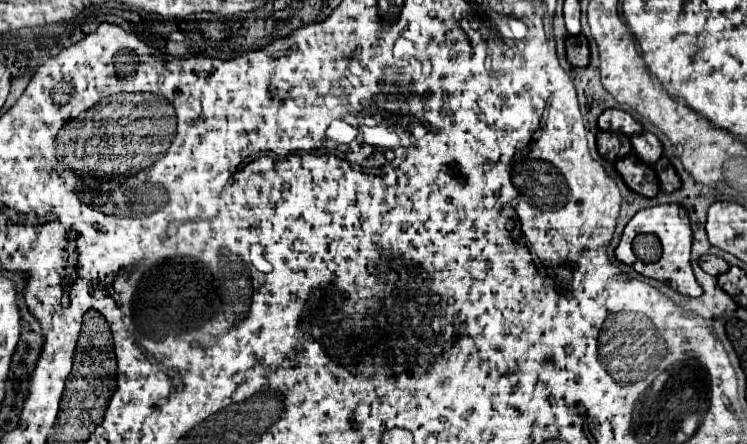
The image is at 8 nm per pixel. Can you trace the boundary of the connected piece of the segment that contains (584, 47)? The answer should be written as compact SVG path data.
M582 32L566 38L566 56L572 66L588 66L590 50L588 50L588 40Z

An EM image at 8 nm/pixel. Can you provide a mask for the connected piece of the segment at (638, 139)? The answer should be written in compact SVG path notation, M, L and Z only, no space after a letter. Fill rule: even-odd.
M642 132L642 134L634 134L630 140L632 140L632 148L636 150L636 154L638 154L644 162L654 164L654 162L660 158L660 154L662 154L662 144L660 144L660 140L658 140L654 134Z

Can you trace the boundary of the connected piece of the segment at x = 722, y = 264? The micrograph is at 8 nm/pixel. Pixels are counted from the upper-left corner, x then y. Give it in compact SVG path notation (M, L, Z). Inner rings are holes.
M706 254L706 256L700 258L700 268L702 268L704 272L712 274L712 276L718 276L718 274L726 272L730 266L728 266L728 262L726 262L724 258L718 258L718 256L710 256L710 254Z

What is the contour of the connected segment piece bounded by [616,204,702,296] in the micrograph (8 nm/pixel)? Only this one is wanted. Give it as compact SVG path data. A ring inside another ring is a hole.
M662 204L662 206L652 206L646 210L640 210L624 228L624 234L620 238L620 244L616 248L616 258L624 264L634 266L636 264L636 256L632 252L632 240L638 234L646 234L652 232L660 238L662 244L662 258L658 260L658 268L644 268L644 276L652 276L660 282L666 282L668 286L672 286L674 290L678 290L684 296L700 296L702 288L694 278L692 266L690 266L690 246L692 246L692 230L690 230L690 220L686 210L680 204Z

